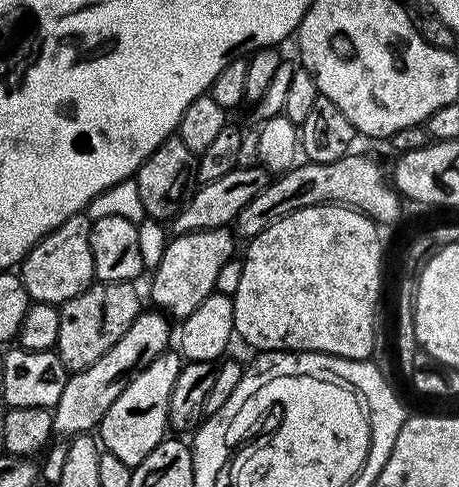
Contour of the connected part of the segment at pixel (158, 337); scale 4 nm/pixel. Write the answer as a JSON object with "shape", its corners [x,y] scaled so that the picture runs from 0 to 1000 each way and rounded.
{"shape":[[[309,637],[294,651],[285,676],[277,676],[277,684],[268,684],[268,692],[259,692],[259,700],[251,700],[251,708],[242,708],[242,717],[233,717],[216,741],[207,741],[207,749],[153,768],[146,791],[137,791],[137,815],[129,815],[122,836],[113,838],[115,883],[126,895],[166,897],[200,887],[218,871],[251,815],[259,815],[259,807],[268,807],[281,789],[281,768],[305,762],[318,745],[338,741],[338,733],[370,719],[370,657],[349,637],[327,637]]]}

